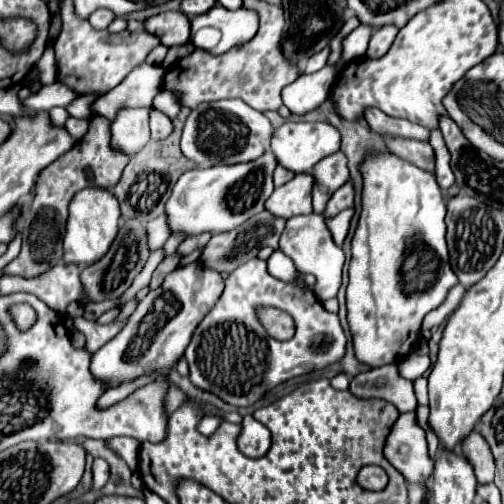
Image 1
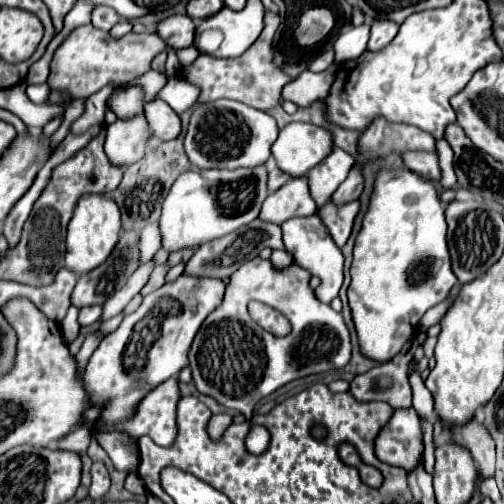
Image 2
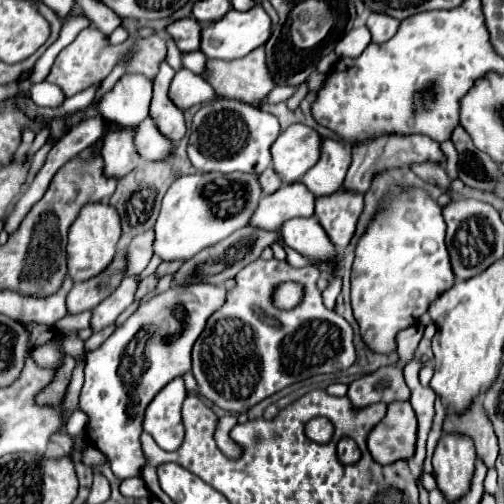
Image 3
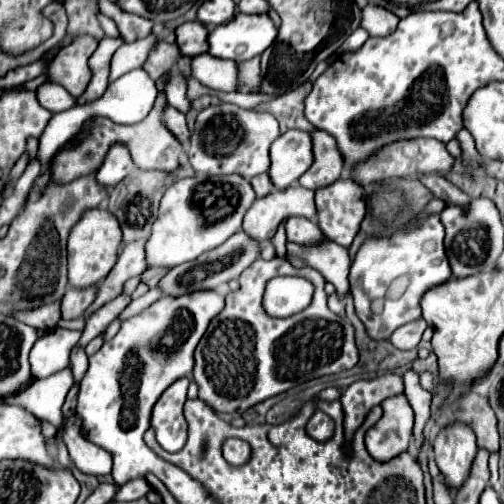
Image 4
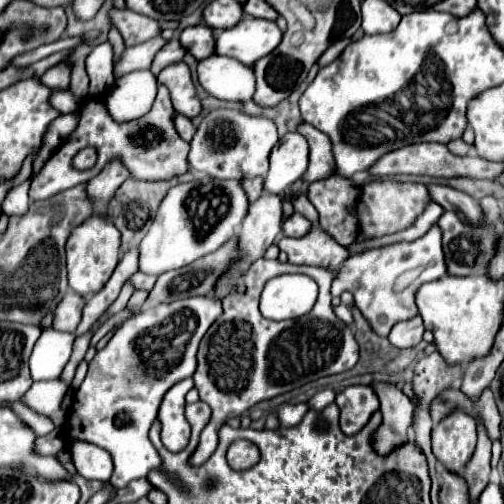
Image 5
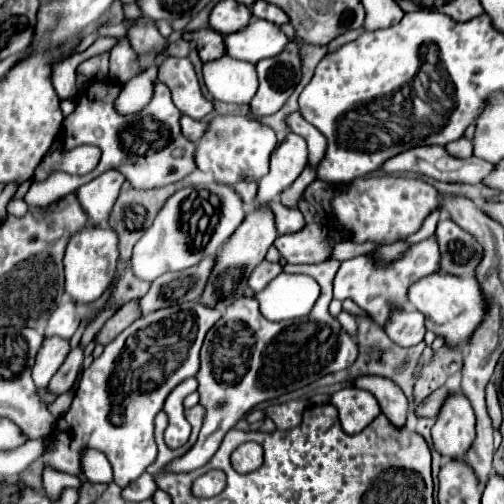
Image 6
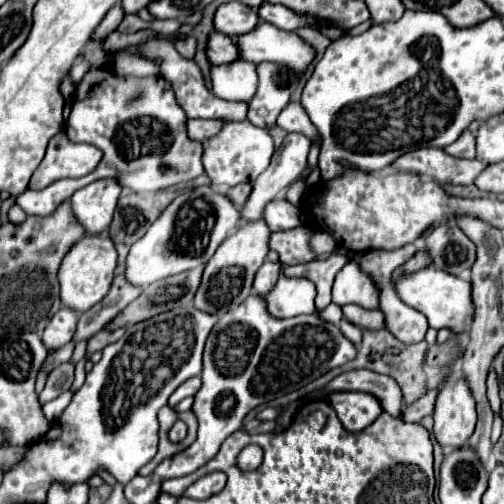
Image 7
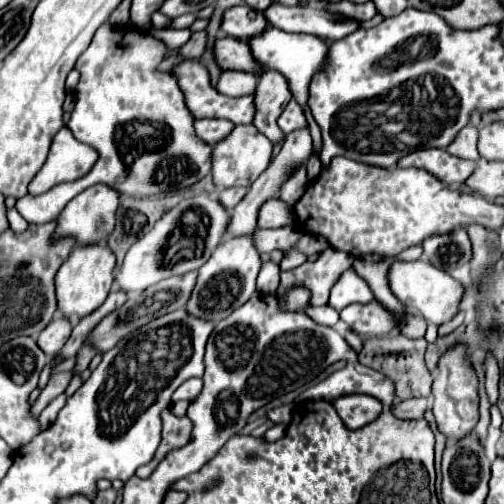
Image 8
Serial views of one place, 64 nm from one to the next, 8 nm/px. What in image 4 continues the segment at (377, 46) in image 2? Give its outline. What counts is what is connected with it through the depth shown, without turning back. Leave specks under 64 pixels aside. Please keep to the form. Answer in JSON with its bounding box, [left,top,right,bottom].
[362,2,400,36]

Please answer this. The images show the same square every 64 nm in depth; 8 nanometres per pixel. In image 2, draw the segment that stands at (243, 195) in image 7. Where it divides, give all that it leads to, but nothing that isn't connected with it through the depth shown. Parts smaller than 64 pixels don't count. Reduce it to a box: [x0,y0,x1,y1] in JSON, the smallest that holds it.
[268,166,290,192]

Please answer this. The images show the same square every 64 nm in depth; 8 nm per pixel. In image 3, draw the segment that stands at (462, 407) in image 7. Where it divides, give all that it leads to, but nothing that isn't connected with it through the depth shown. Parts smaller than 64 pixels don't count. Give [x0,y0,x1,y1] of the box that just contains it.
[432,434,476,502]

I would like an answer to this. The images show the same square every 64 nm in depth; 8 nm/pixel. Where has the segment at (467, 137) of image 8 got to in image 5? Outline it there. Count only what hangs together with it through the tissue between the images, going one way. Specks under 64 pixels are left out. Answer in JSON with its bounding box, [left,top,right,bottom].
[448,138,470,156]

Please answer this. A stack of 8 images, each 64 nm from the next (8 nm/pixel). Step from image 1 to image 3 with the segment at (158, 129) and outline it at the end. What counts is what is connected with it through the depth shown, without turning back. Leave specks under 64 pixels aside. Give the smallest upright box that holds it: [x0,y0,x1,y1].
[150,62,186,142]

